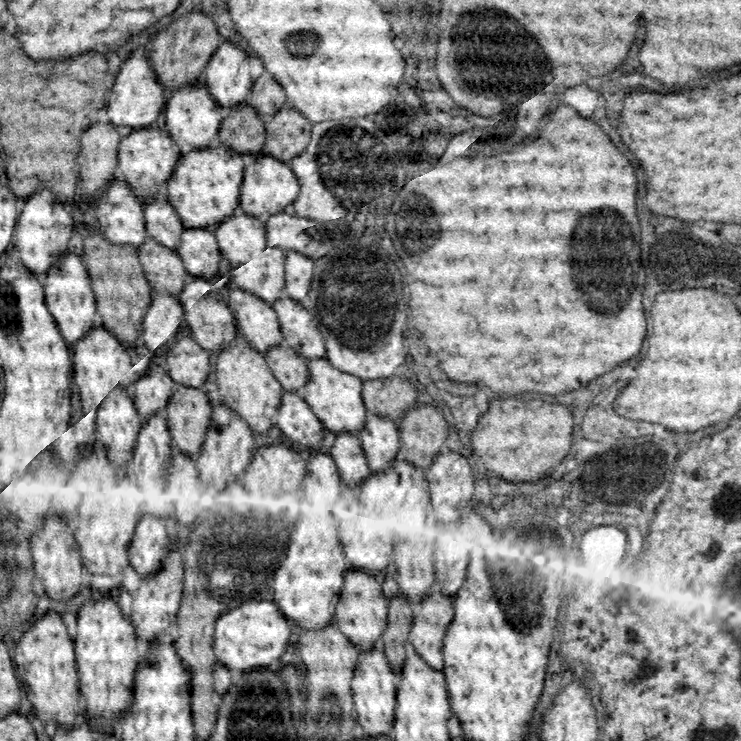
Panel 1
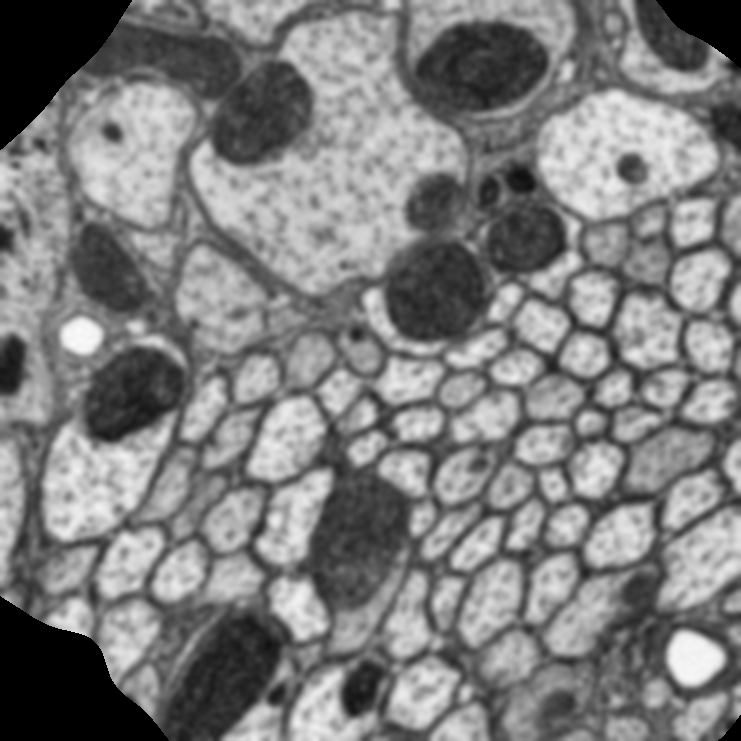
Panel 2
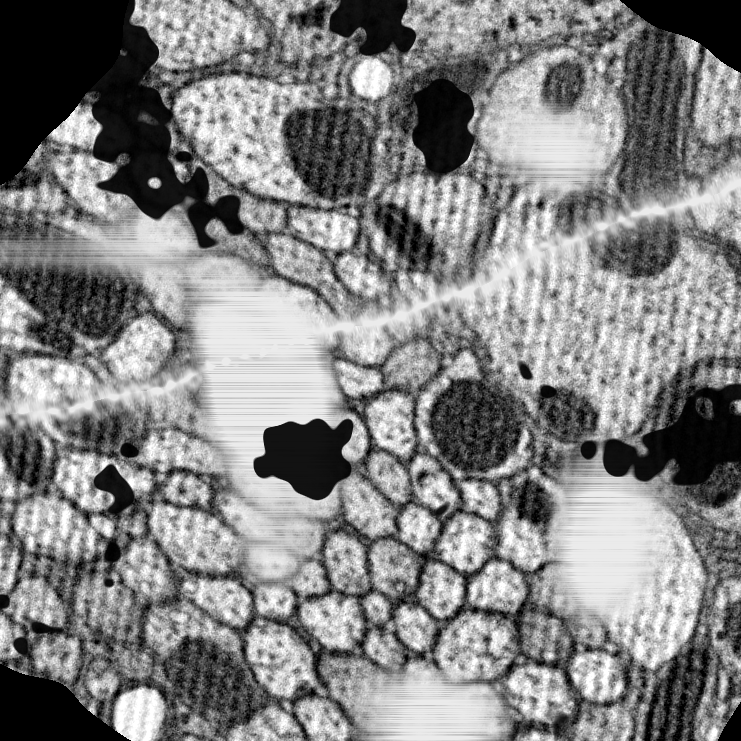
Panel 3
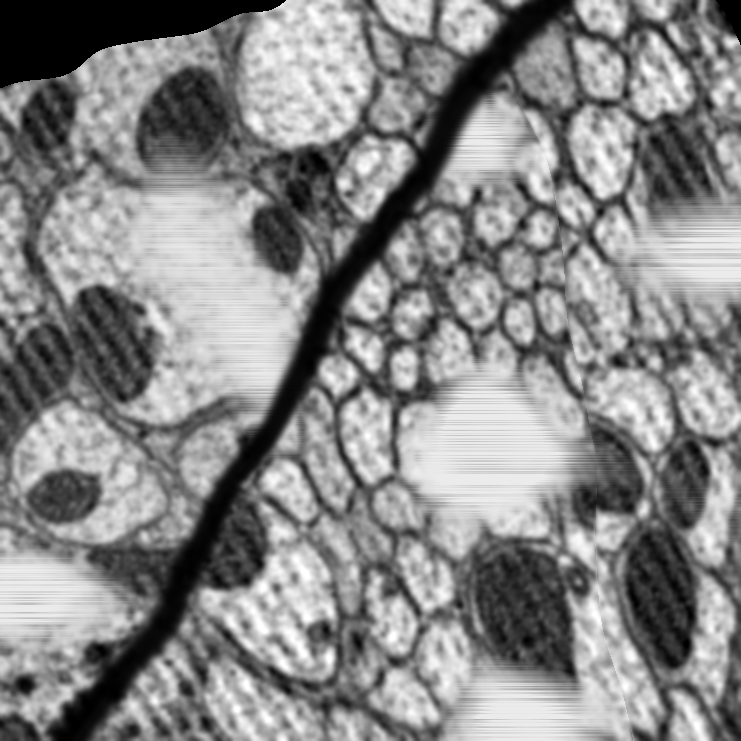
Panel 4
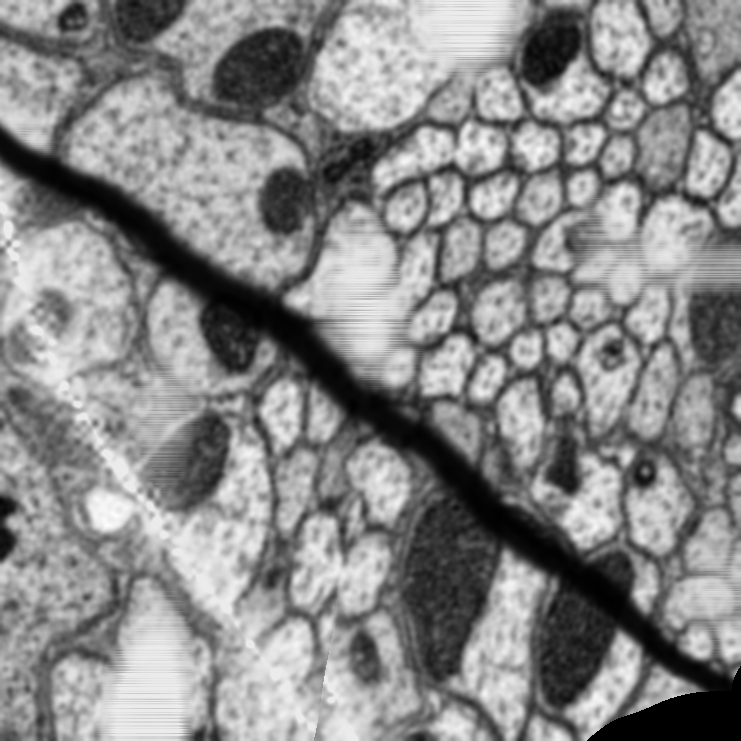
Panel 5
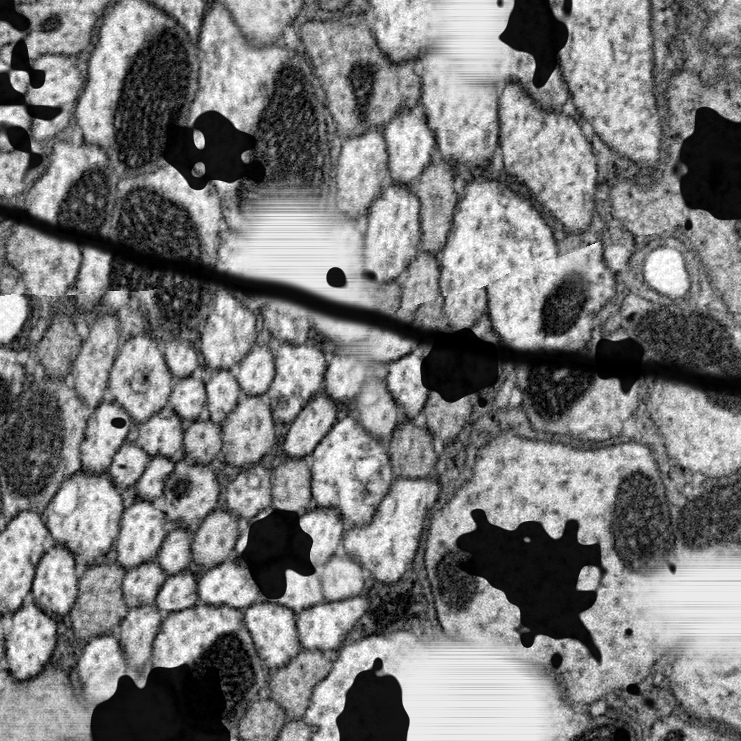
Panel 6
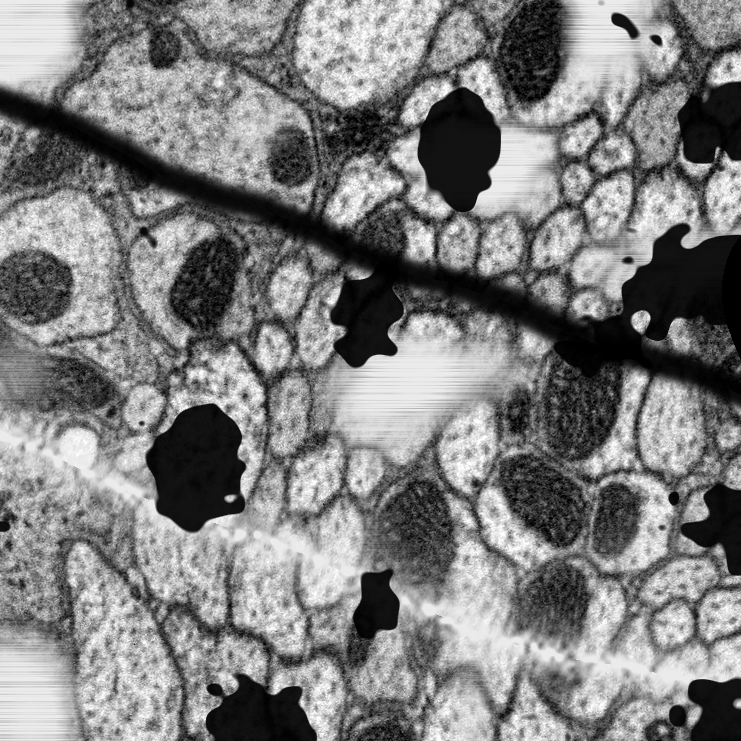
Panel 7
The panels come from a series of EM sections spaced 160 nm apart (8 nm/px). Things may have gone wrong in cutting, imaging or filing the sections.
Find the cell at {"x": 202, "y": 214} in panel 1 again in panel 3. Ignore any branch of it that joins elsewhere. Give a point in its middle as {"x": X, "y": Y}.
{"x": 478, "y": 646}

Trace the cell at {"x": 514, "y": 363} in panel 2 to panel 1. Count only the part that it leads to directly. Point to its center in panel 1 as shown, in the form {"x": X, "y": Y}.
{"x": 256, "y": 321}

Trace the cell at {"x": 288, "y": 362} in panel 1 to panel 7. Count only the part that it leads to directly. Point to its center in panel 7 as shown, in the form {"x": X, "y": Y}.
{"x": 458, "y": 242}

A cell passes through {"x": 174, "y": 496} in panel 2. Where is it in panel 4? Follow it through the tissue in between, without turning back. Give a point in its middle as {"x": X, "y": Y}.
{"x": 332, "y": 535}

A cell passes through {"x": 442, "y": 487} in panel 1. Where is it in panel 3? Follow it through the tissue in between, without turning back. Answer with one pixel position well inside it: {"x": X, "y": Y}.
{"x": 362, "y": 277}

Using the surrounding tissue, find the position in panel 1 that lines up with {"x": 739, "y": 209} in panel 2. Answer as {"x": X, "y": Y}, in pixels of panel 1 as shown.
{"x": 205, "y": 6}

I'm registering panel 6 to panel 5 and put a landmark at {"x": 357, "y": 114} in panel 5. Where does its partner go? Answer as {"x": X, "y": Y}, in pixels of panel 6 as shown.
{"x": 395, "y": 644}

